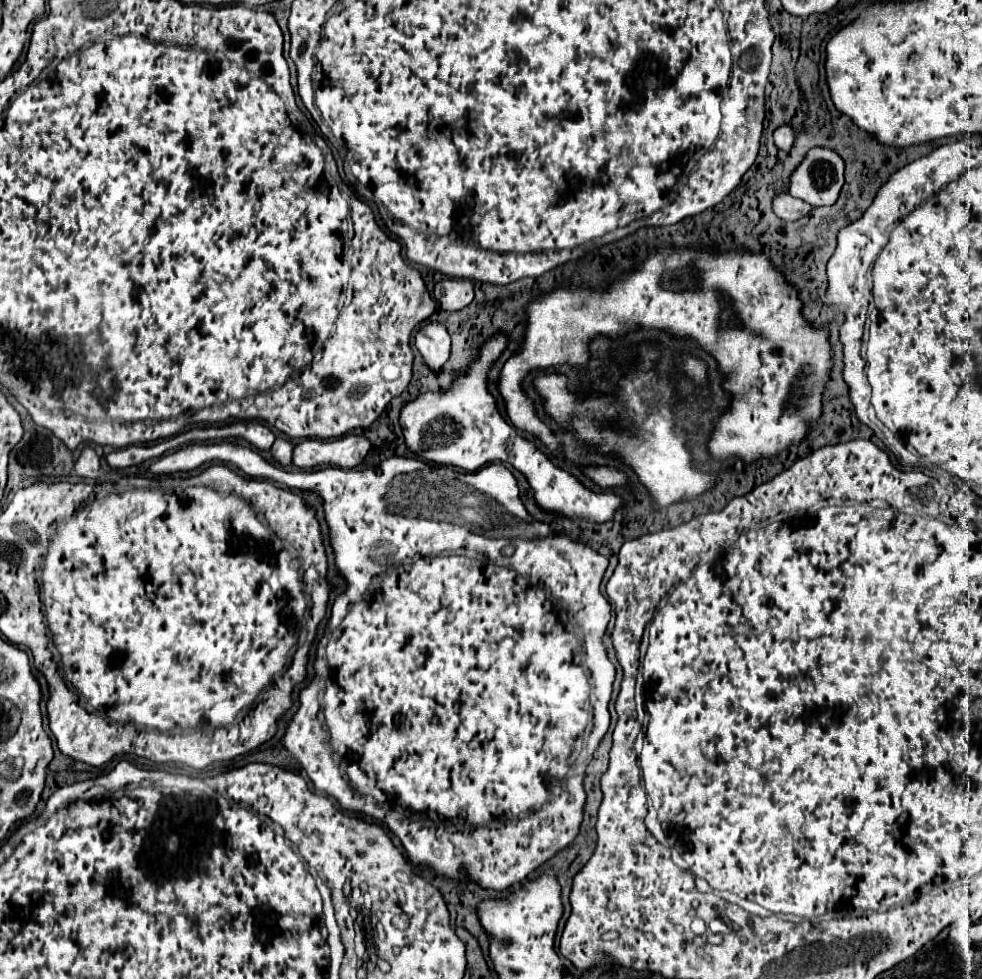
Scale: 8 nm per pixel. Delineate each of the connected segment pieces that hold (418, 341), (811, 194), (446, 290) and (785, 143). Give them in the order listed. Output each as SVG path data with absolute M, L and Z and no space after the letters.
M429 323L427 327L419 329L415 335L415 347L421 353L425 365L439 375L443 365L449 359L449 347L451 347L451 337L447 329L439 323Z
M811 147L807 151L805 159L789 175L789 193L797 199L807 201L811 207L833 205L837 201L841 187L843 187L843 171L845 171L845 163L833 149Z
M443 279L433 289L435 299L445 311L459 311L473 301L473 283L469 279Z
M789 125L779 127L779 129L773 131L773 139L775 139L775 145L777 145L779 149L789 151L791 145L793 145L793 139L795 139L795 131L793 131Z

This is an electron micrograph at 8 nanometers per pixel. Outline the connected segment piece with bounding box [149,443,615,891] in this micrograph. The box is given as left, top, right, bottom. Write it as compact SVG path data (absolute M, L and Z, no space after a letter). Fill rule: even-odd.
M193 443L169 455L159 457L149 467L149 471L153 475L187 473L187 471L199 469L205 463L231 463L237 469L241 469L245 475L249 475L251 479L271 479L285 487L295 487L299 491L315 493L323 501L325 521L329 525L331 549L335 555L335 567L339 575L345 579L345 589L337 593L335 603L331 607L326 632L317 642L314 662L317 675L309 685L305 685L299 691L299 709L289 719L285 727L285 735L281 737L281 745L287 749L287 753L291 753L299 761L303 771L313 781L315 789L325 791L331 797L335 797L341 803L341 807L349 813L359 813L359 815L385 823L389 831L399 837L403 849L407 851L409 861L415 867L425 867L445 881L457 881L457 883L471 881L471 883L477 883L481 889L507 891L509 887L527 879L529 873L533 873L543 863L547 863L555 853L571 845L583 823L583 805L586 802L583 787L585 769L611 723L609 701L611 701L611 689L615 681L615 667L609 661L607 649L603 643L609 617L611 617L611 607L599 591L601 577L609 563L607 557L603 557L601 553L597 553L595 549L591 549L589 545L581 541L569 539L565 533L555 533L547 523L533 519L519 497L517 479L511 475L507 467L497 465L497 463L485 465L473 473L459 473L459 479L463 479L463 483L471 483L471 487L479 487L479 491L483 491L483 495L491 495L495 503L503 503L503 511L507 511L511 519L519 519L519 523L527 523L527 527L531 527L531 535L511 535L511 539L483 539L483 535L471 535L467 527L455 527L455 523L435 523L435 519L419 519L419 515L395 515L395 511L391 511L391 499L387 499L387 491L391 491L391 479L399 479L399 475L403 475L403 479L419 479L419 475L427 471L427 463L419 459L391 457L383 461L379 467L363 469L363 471L355 471L355 469L345 471L337 467L325 467L325 469L309 471L309 473L307 471L289 473L267 463L257 451L249 447L237 447L231 443L211 443L211 445ZM457 549L477 549L477 553L475 555L455 553ZM321 691L323 691L321 705L323 705L323 715L325 715L325 725L329 729L331 745L329 743L325 745L321 725L317 721L317 713L319 713L317 697Z

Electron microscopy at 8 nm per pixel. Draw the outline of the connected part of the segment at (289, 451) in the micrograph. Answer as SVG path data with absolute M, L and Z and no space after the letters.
M277 439L271 447L273 457L281 463L281 465L291 465L291 455L293 455L293 443L289 439Z

